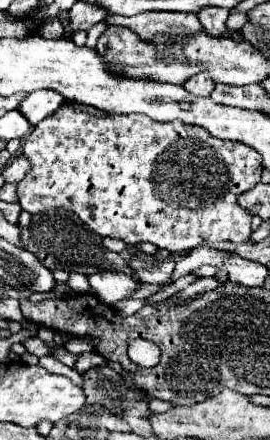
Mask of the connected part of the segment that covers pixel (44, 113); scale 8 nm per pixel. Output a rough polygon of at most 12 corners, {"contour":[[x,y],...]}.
{"contour":[[33,91],[17,111],[35,127],[61,107],[55,91]]}

